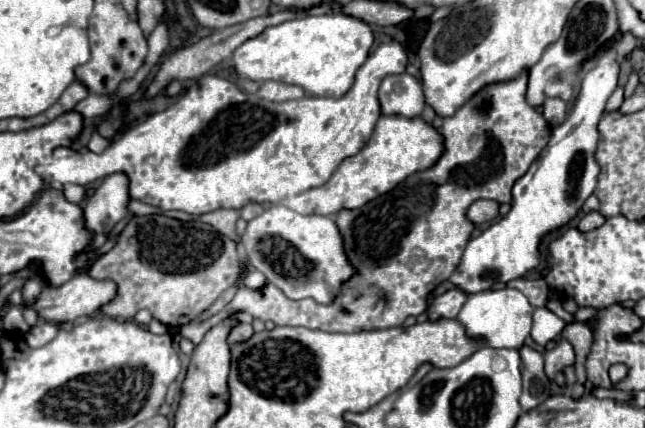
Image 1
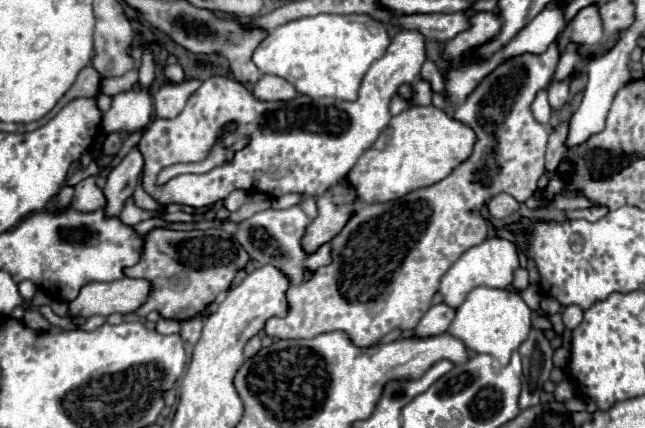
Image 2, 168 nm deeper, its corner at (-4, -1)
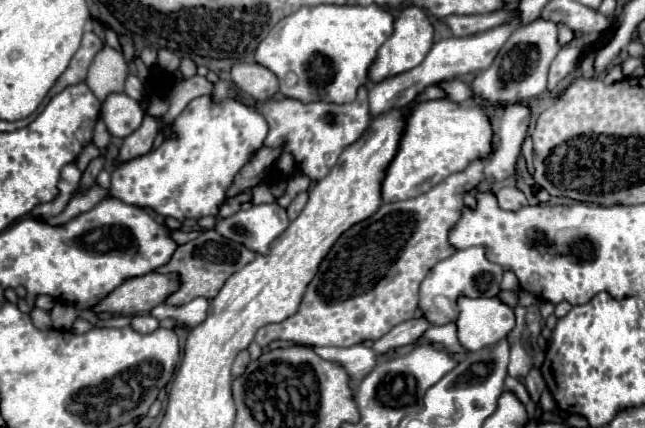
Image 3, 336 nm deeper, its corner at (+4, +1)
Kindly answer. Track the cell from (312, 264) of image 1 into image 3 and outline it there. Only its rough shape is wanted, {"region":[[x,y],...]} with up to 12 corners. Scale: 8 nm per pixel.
{"region":[[273,202],[217,222],[221,236],[267,254],[289,218]]}

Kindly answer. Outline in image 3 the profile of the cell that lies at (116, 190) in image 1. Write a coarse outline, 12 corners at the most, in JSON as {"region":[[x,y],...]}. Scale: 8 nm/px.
{"region":[[145,114],[141,126],[123,140],[119,162],[153,148],[159,118]]}

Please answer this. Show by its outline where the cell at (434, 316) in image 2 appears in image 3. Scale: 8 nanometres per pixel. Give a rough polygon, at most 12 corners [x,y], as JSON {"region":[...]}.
{"region":[[425,318],[397,324],[373,342],[377,354],[417,342],[429,328]]}

